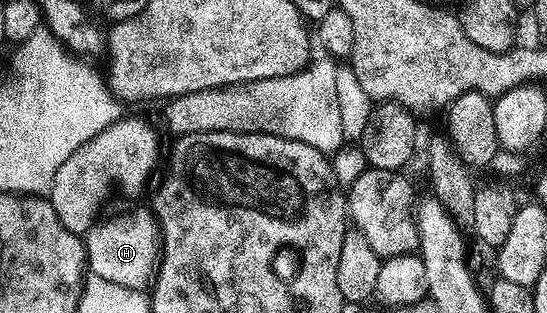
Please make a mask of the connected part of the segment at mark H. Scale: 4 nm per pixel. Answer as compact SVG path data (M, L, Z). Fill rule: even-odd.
M149 208L116 215L102 225L93 225L84 237L83 247L91 274L124 288L145 290L153 280L160 255L157 220Z

